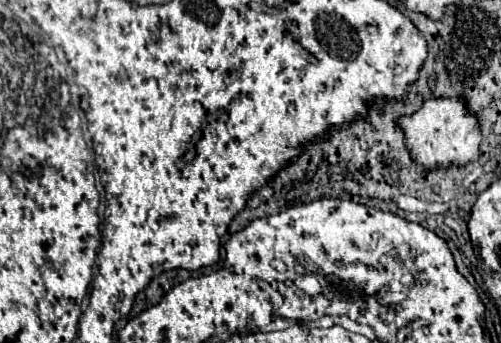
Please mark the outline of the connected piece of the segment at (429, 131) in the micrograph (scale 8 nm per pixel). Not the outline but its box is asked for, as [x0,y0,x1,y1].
[400,99,480,169]

